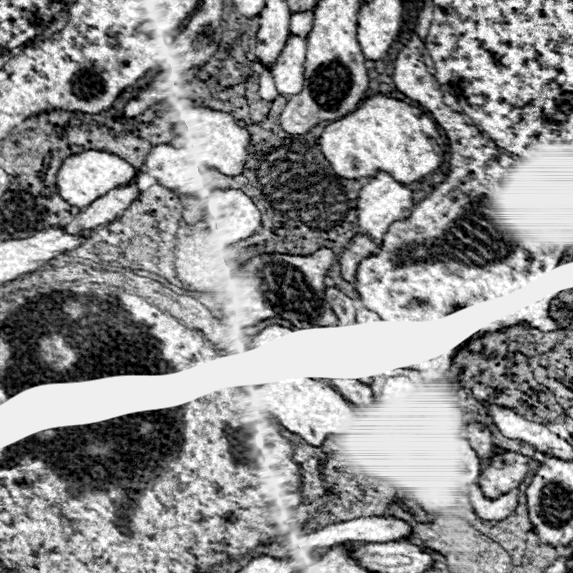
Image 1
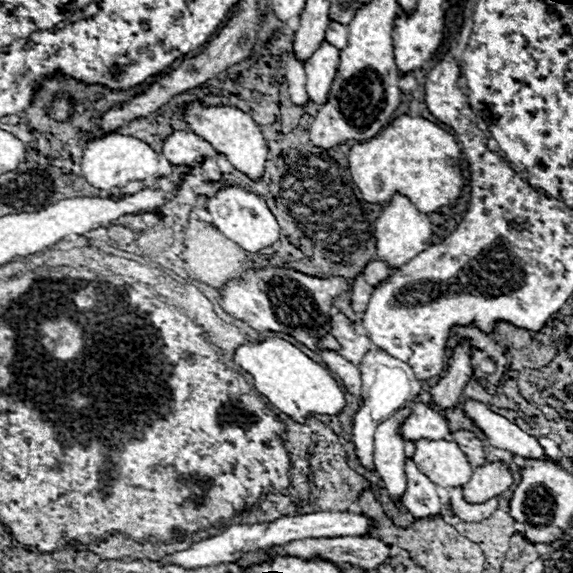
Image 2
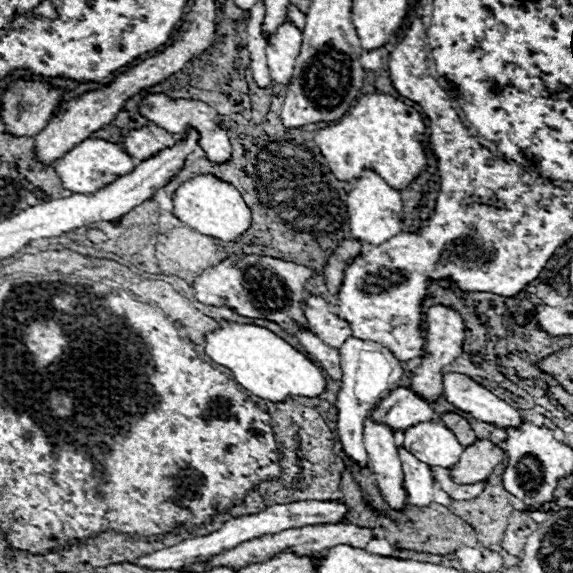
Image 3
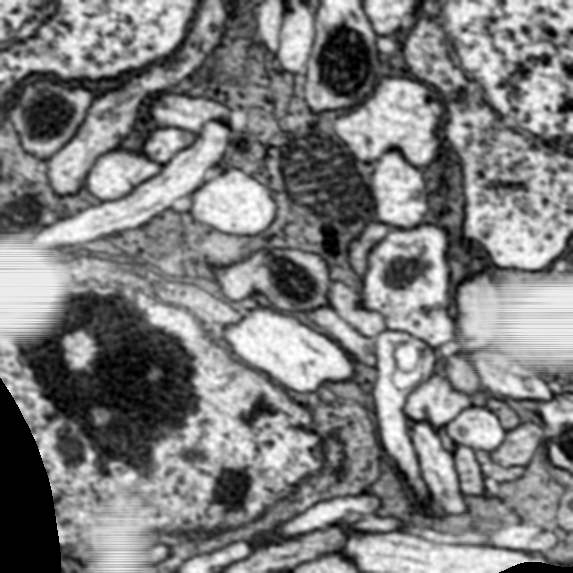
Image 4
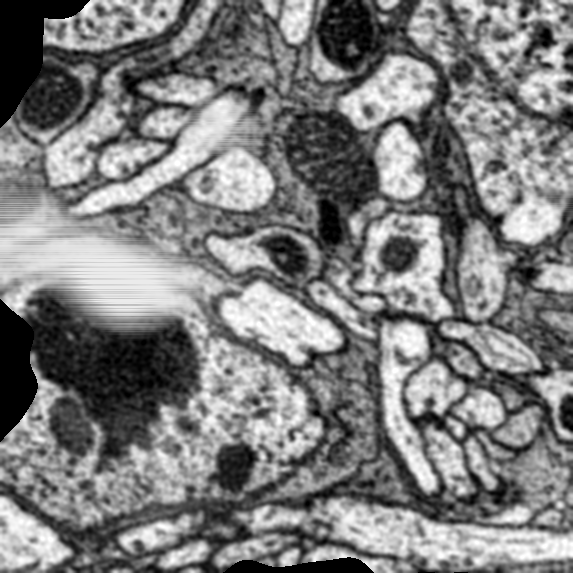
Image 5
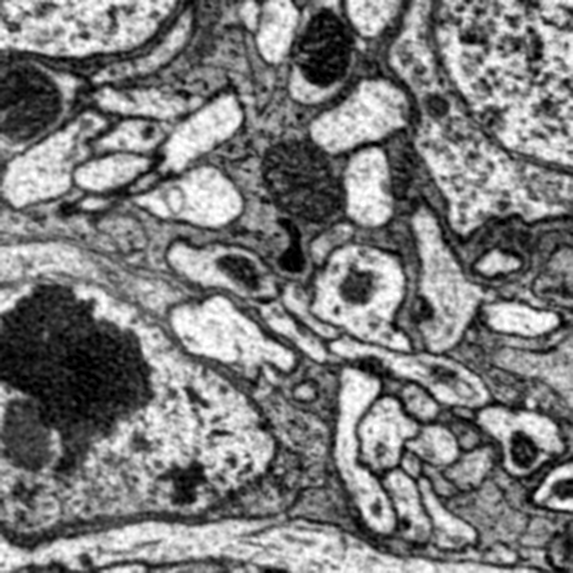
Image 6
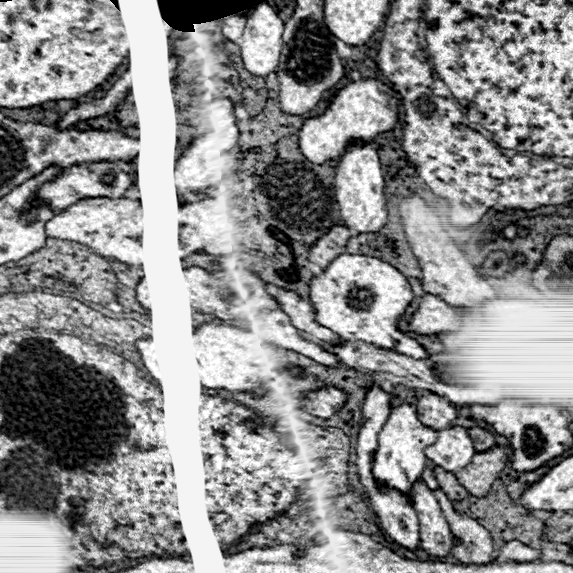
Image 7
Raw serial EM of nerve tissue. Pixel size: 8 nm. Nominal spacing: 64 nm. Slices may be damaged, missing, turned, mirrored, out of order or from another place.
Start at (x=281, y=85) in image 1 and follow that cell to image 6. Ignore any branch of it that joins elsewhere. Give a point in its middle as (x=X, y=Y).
(x=275, y=41)

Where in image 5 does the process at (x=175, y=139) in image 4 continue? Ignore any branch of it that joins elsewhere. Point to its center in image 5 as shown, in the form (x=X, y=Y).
(x=161, y=124)

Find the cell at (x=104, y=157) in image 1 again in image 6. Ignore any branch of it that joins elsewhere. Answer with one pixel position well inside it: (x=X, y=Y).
(x=114, y=172)

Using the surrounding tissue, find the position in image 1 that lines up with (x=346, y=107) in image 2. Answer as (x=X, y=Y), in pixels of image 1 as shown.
(x=315, y=88)

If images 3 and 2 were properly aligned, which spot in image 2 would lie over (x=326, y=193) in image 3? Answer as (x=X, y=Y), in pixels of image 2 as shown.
(x=353, y=206)

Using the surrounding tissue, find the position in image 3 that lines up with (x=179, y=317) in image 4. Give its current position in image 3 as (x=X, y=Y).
(x=145, y=313)

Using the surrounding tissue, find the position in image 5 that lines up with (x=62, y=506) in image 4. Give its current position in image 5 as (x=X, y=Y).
(x=65, y=486)

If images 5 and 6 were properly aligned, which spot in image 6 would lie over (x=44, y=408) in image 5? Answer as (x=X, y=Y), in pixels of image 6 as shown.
(x=0, y=415)

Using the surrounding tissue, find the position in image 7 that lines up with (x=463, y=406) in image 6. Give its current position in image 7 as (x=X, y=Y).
(x=481, y=407)

